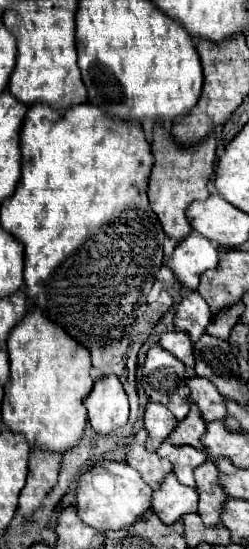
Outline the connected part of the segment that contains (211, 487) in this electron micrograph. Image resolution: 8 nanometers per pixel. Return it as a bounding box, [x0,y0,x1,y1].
[194,461,228,527]

